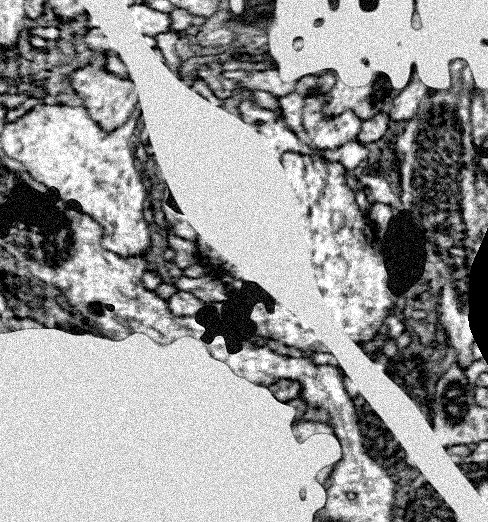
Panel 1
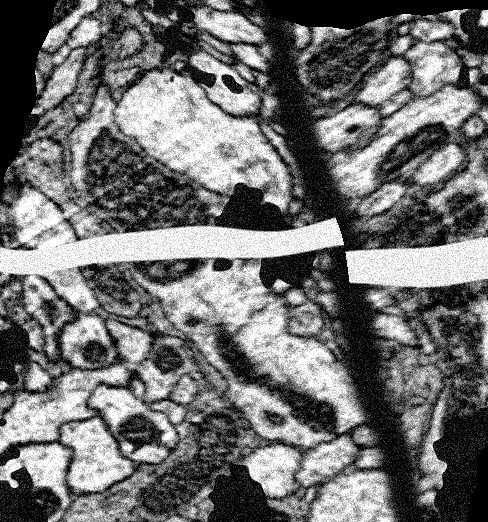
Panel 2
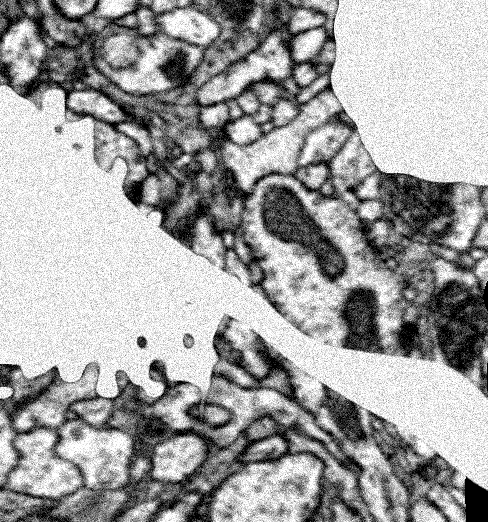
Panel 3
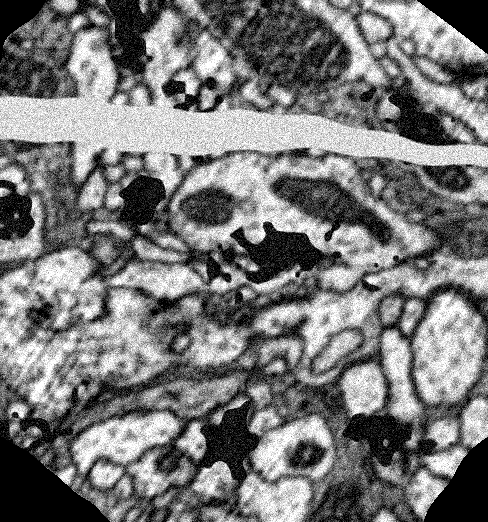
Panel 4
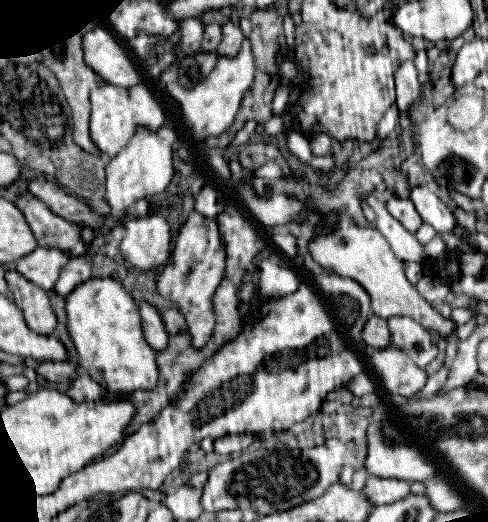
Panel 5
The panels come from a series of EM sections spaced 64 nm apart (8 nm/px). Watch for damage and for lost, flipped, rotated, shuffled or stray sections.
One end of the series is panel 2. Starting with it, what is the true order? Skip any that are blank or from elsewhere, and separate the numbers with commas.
2, 1, 4, 3, 5

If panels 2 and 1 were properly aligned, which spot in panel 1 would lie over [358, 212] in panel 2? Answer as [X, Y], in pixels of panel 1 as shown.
[364, 130]

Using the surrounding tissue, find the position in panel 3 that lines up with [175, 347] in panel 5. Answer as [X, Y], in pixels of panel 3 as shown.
[285, 433]

